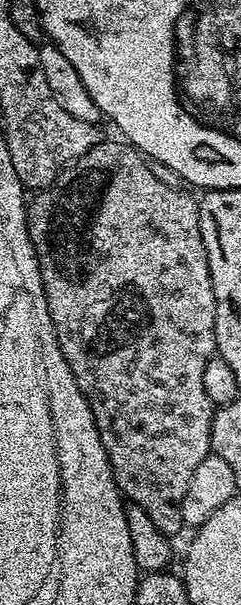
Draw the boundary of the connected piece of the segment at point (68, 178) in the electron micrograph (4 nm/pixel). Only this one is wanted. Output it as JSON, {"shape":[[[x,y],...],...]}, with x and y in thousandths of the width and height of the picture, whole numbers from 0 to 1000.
{"shape":[[[407,233],[315,269],[290,269],[207,309],[141,321],[154,324],[141,329],[133,324],[112,342],[120,390],[162,431],[195,511],[207,512],[261,590],[278,590],[278,603],[295,603],[295,617],[311,617],[311,630],[378,669],[378,683],[394,683],[394,702],[411,709],[411,722],[427,729],[427,742],[452,757],[485,807],[531,830],[589,836],[593,846],[697,888],[726,888],[759,878],[759,821],[776,821],[776,802],[793,802],[801,779],[826,775],[826,769],[876,750],[876,696],[892,678],[859,656],[859,643],[842,643],[842,610],[859,610],[859,597],[888,592],[900,577],[892,478],[876,471],[859,412],[826,379],[822,331],[797,329],[780,319],[780,314],[755,311],[676,306],[627,286],[606,258],[531,235]]]}

